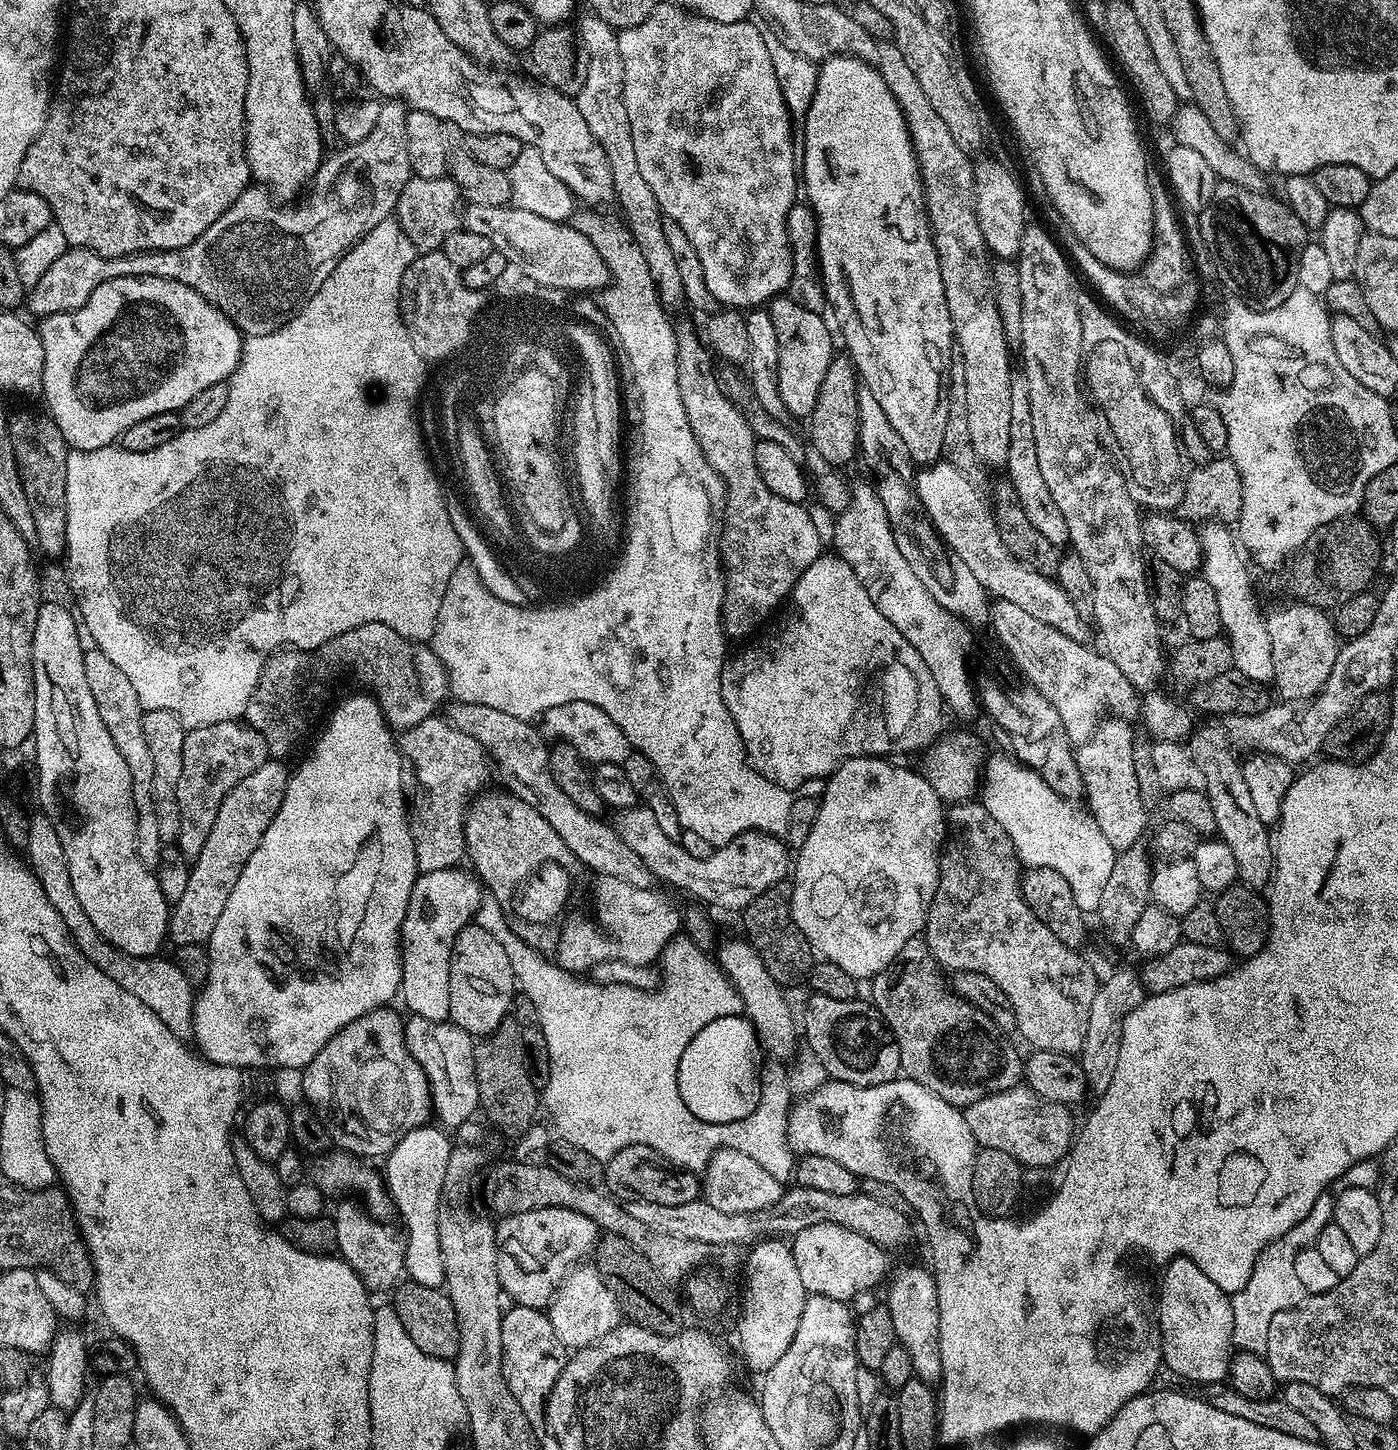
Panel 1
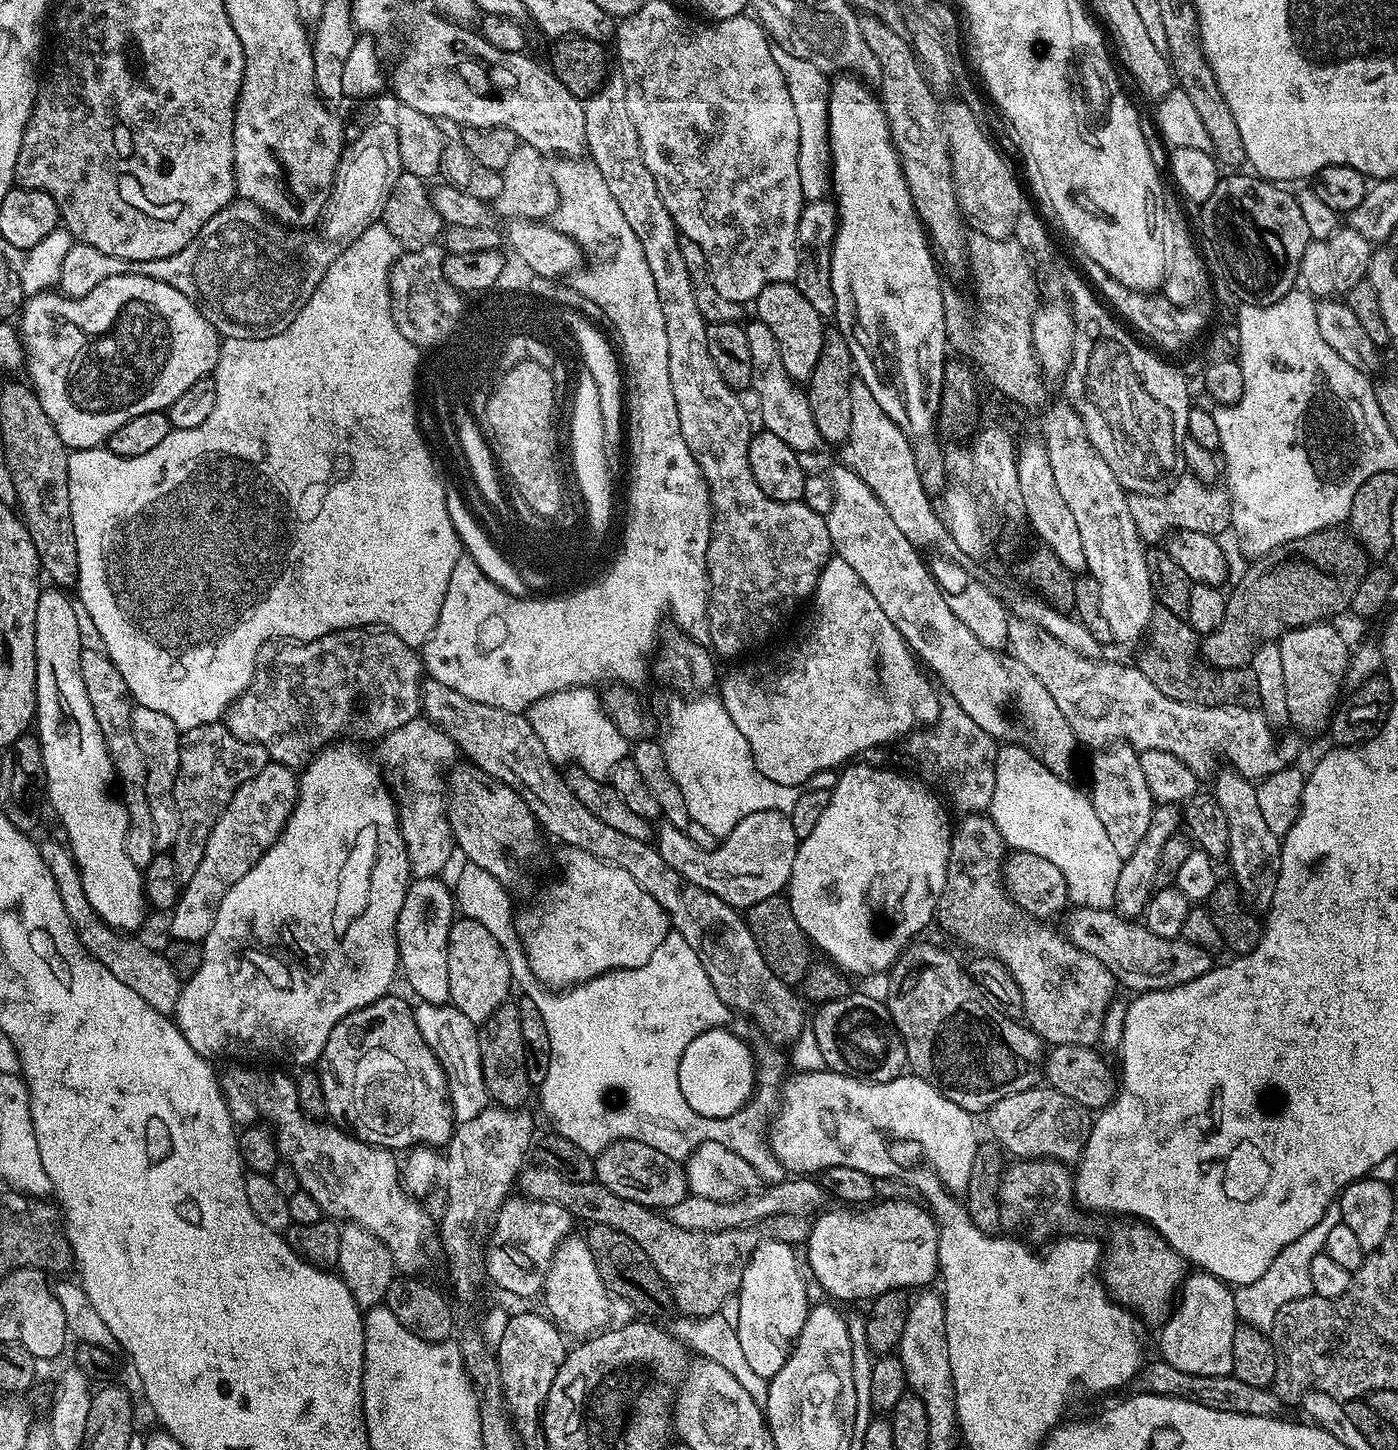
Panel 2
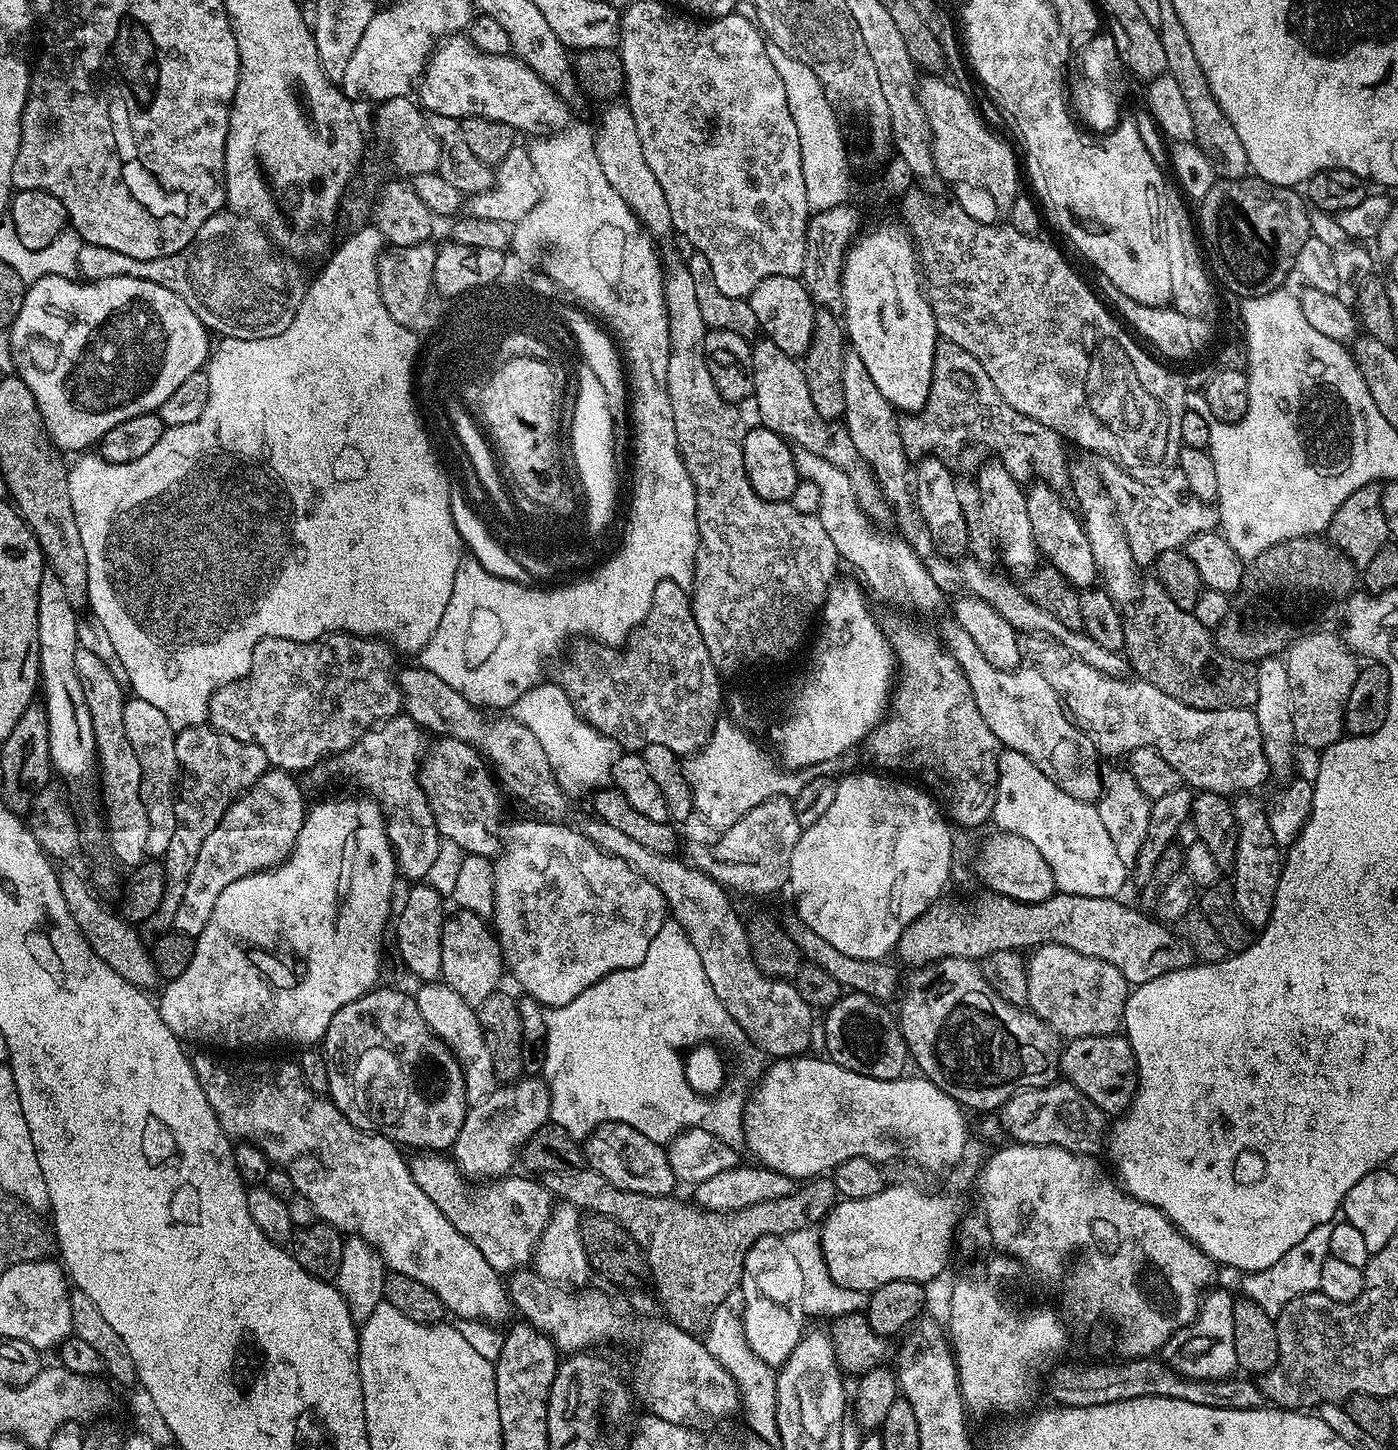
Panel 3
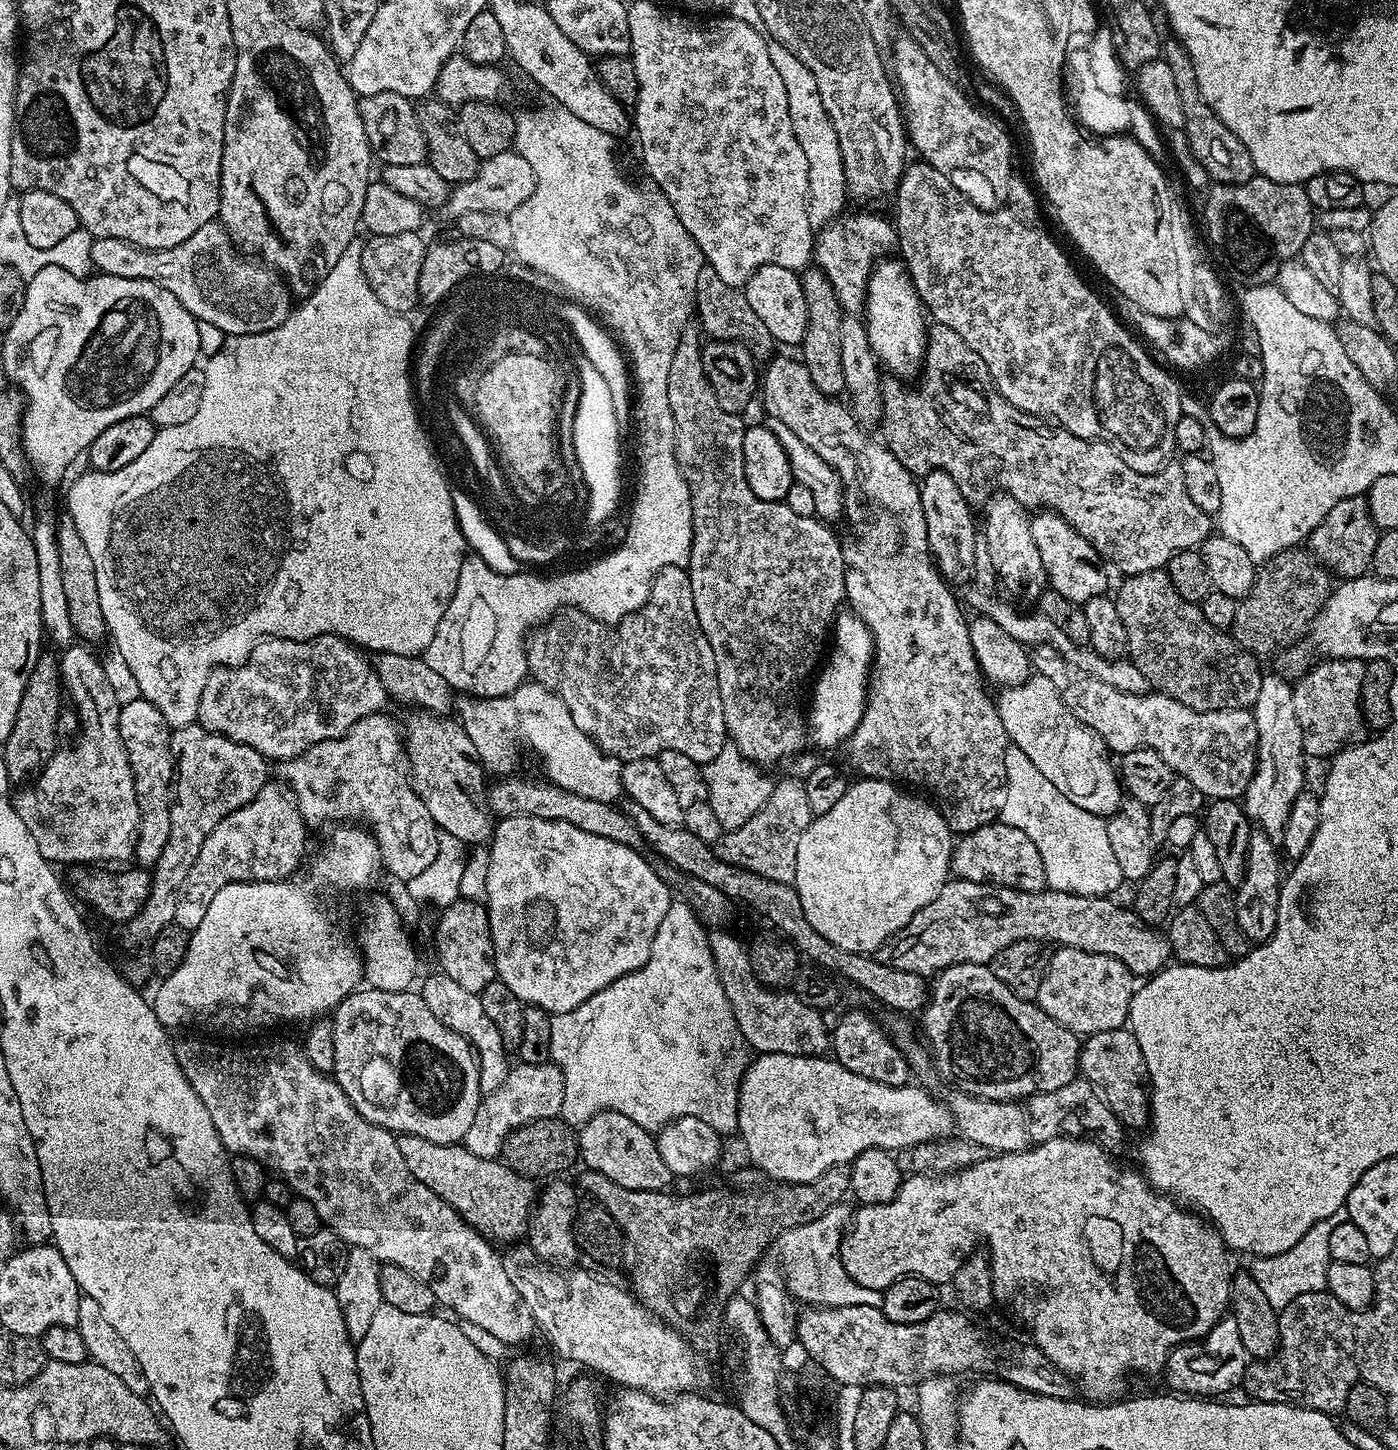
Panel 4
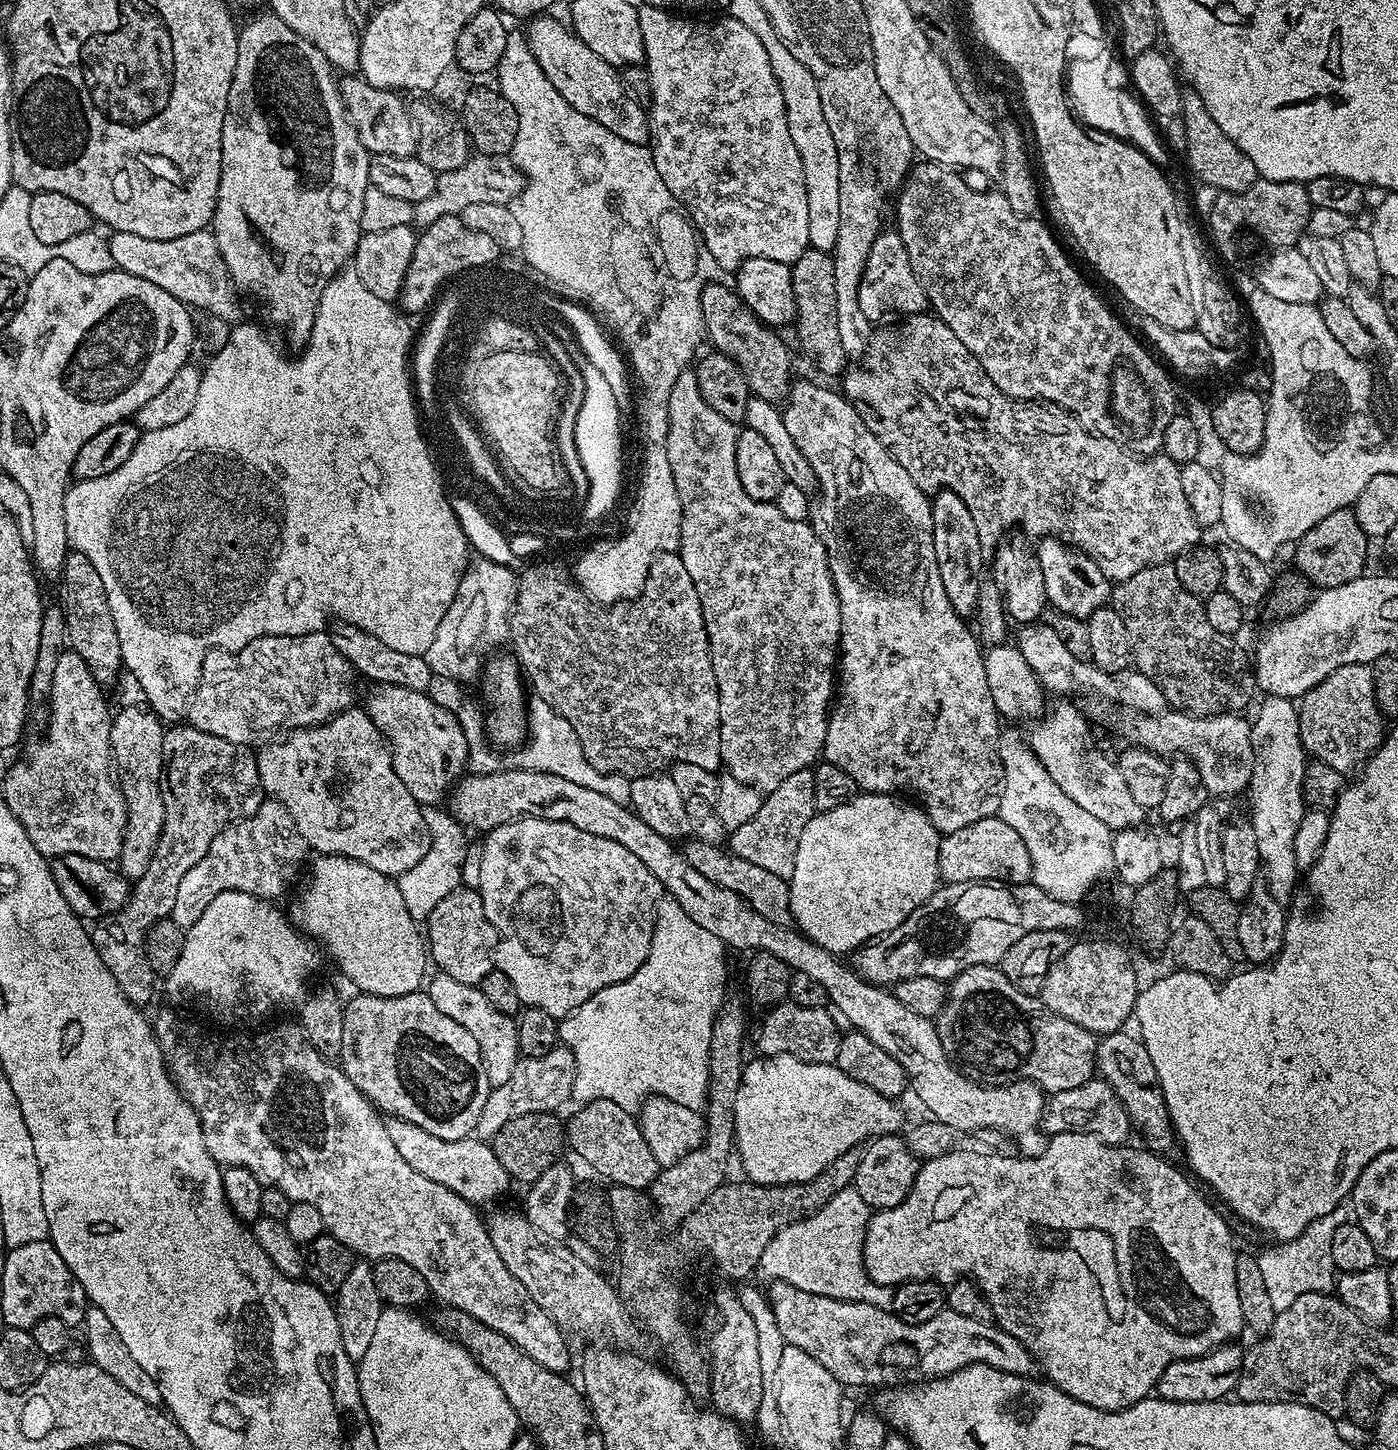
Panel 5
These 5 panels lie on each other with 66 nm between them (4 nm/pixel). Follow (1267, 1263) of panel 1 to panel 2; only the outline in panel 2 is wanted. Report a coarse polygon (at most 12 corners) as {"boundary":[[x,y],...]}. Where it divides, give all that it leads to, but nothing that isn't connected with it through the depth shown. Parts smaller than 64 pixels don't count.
{"boundary":[[1324,1216],[1239,1293],[1249,1325],[1271,1329],[1276,1312],[1313,1295],[1310,1262],[1337,1223]]}

